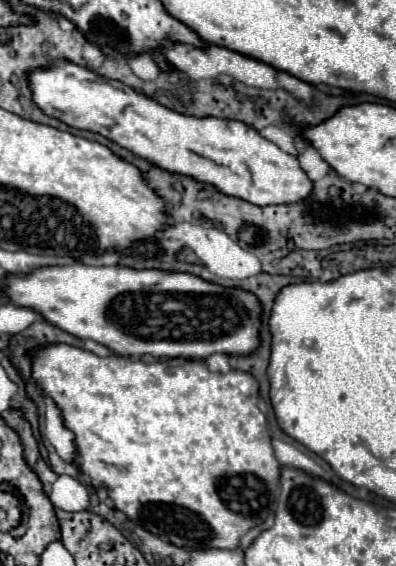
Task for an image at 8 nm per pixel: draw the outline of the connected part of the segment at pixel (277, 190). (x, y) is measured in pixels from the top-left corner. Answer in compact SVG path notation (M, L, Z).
M74 63L50 65L44 71L36 69L28 75L28 81L34 95L34 103L44 113L64 121L70 127L100 133L102 137L128 149L136 157L142 157L152 165L158 165L158 169L166 169L168 173L182 173L186 177L194 177L196 181L206 181L208 185L214 185L224 195L250 201L252 205L298 203L312 193L312 181L300 169L298 159L290 153L284 153L278 145L264 139L254 127L242 121L218 119L218 117L192 117L192 115L176 113L150 97L136 93L132 87L120 81L100 77L94 71Z

